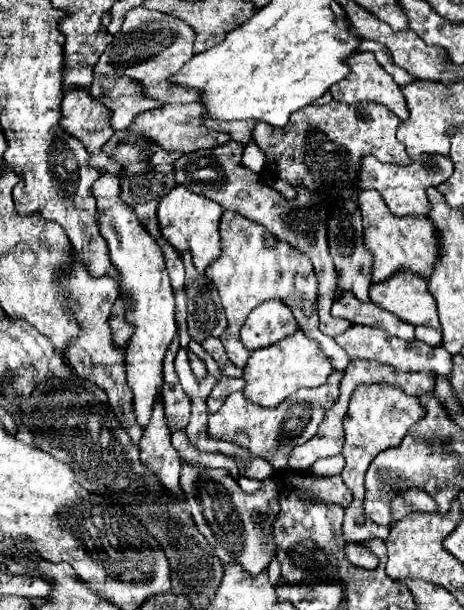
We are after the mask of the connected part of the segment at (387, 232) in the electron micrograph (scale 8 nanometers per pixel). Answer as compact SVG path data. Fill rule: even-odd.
M362 191L360 193L360 211L364 221L364 243L374 255L372 279L380 283L394 275L396 271L408 269L418 273L428 281L436 267L436 259L440 259L440 239L436 235L436 227L426 217L396 217L390 213L378 191Z

